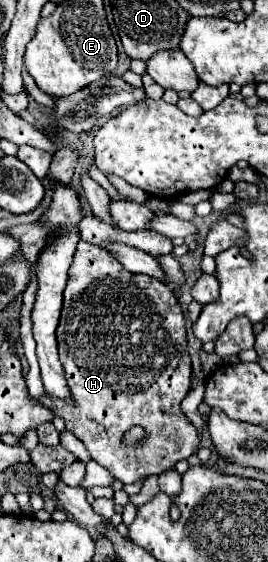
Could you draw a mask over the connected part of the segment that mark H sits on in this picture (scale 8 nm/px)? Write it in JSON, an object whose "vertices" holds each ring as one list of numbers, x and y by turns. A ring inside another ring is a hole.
{"vertices":[[80,242,70,266,56,338,70,400,58,400,44,394,36,402,60,416,66,428,86,446,90,458,104,466,116,480,134,484,146,476,172,470,178,460,186,460,198,450,200,432,180,410,180,402,192,384,190,356,186,352,186,324,178,296,170,292,162,280,126,272,104,248],[134,426,144,428,146,436,124,444,126,432]]}

